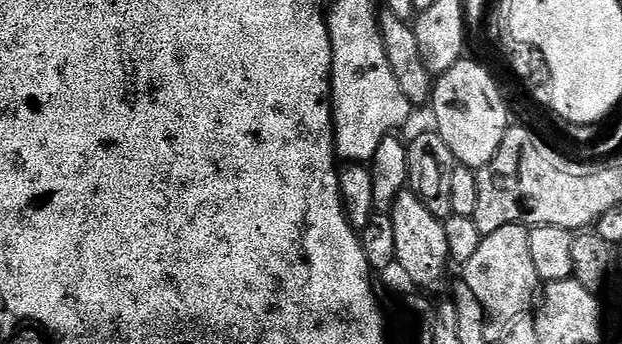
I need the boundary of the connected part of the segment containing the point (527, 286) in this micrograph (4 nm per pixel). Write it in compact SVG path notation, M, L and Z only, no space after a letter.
M524 224L502 226L500 230L495 230L495 234L482 236L479 251L471 262L463 265L463 272L464 284L469 287L471 294L475 294L475 298L479 298L486 313L490 317L498 316L504 322L524 317L528 313L525 311L534 307L543 284L535 270L535 261L531 258L529 228Z

